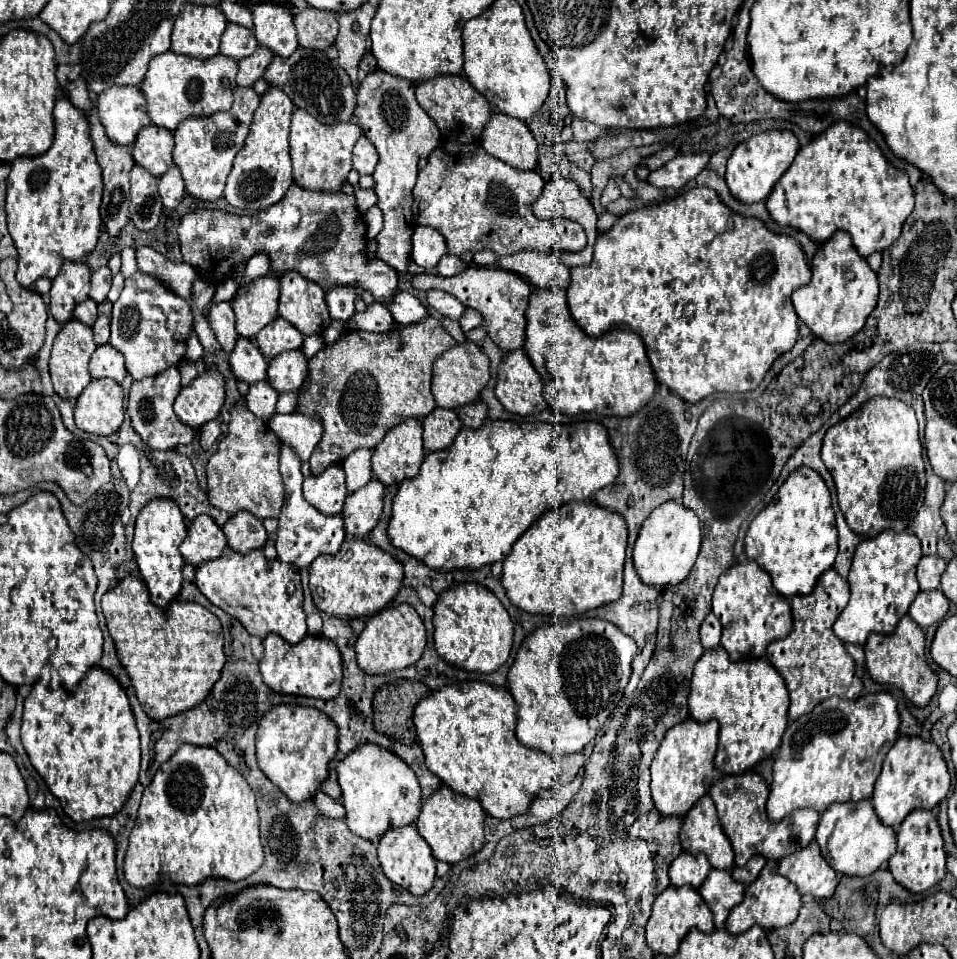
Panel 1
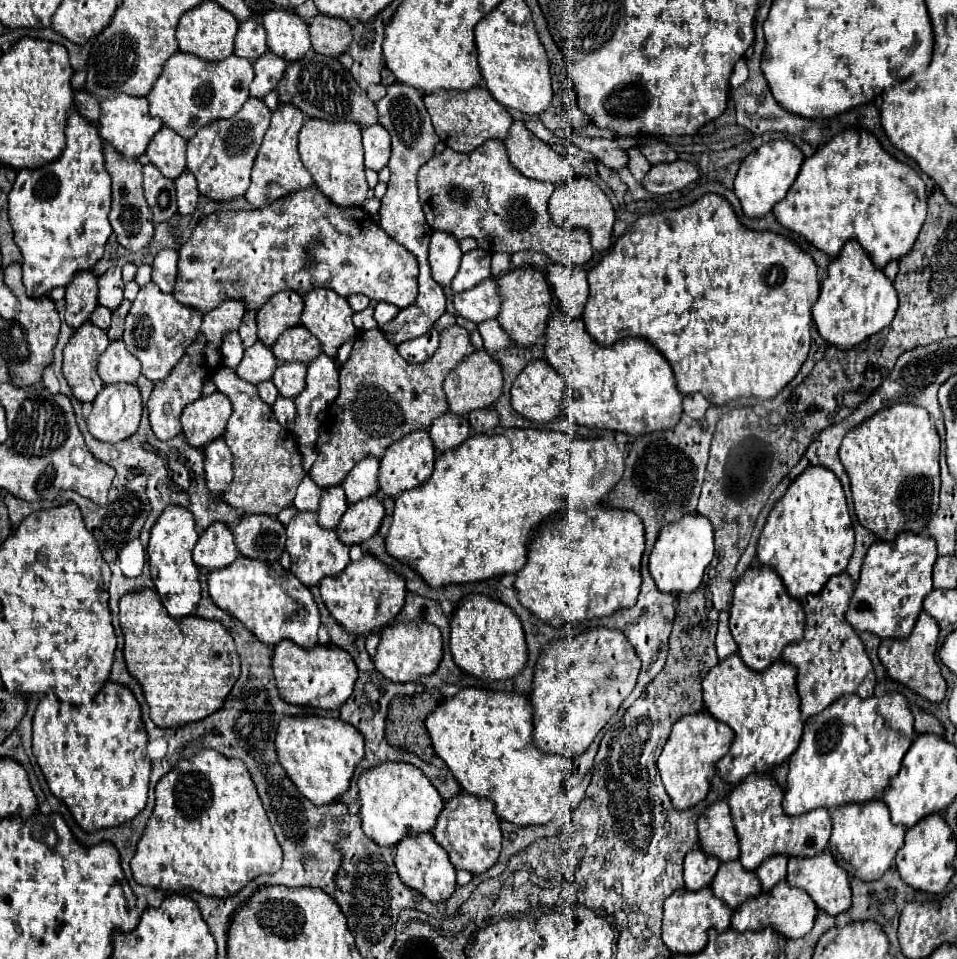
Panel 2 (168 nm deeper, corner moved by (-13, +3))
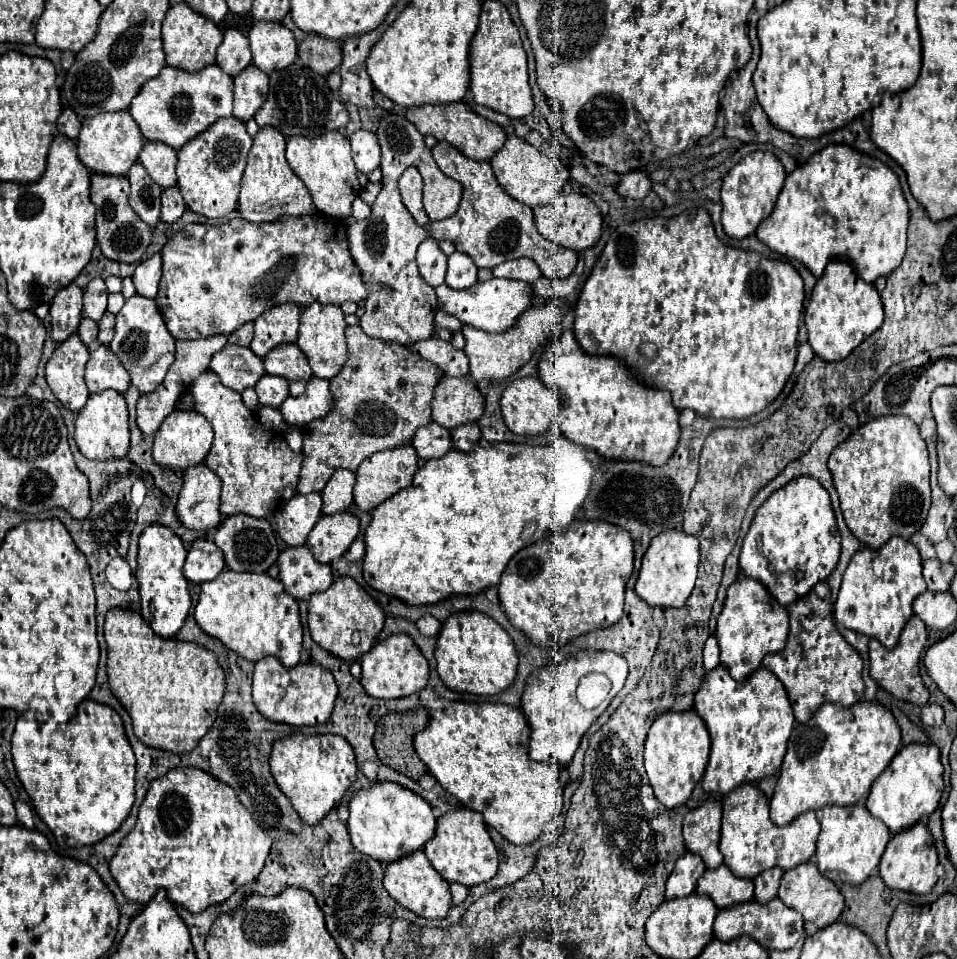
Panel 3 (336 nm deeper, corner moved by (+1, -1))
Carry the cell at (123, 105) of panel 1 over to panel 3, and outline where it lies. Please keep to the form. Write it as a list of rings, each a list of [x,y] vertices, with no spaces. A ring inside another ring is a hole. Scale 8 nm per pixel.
[[[128,111],[100,113],[96,117],[88,117],[82,121],[82,129],[78,137],[78,157],[80,157],[80,163],[90,173],[124,177],[128,169],[136,163],[142,145],[144,145],[144,137],[140,133],[140,127],[128,115]]]

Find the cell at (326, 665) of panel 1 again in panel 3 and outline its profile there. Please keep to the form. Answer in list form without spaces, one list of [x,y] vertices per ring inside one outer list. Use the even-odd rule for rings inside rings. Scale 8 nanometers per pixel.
[[[264,657],[256,663],[252,699],[260,715],[264,715],[268,721],[288,723],[296,727],[326,723],[332,715],[336,695],[338,687],[332,673],[316,663],[300,663],[292,669],[284,667],[276,657]]]

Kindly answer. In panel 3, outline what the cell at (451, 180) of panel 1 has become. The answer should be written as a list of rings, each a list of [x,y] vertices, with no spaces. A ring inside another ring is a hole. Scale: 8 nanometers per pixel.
[[[438,141],[432,149],[434,159],[440,167],[440,171],[452,179],[456,179],[462,189],[462,201],[458,211],[444,219],[444,221],[436,221],[430,223],[428,215],[422,207],[422,187],[420,187],[420,171],[416,167],[408,167],[398,185],[400,185],[400,195],[402,195],[402,203],[406,205],[406,209],[412,213],[414,221],[418,225],[430,225],[430,233],[434,239],[442,241],[442,239],[450,239],[456,245],[456,251],[470,255],[470,259],[476,263],[476,267],[488,267],[494,269],[496,265],[508,261],[508,259],[518,259],[518,257],[528,257],[532,261],[536,261],[536,265],[542,269],[542,275],[546,275],[548,279],[566,279],[578,261],[576,251],[560,247],[556,243],[552,243],[550,239],[544,239],[534,225],[534,215],[532,209],[526,207],[524,203],[512,199],[504,189],[500,189],[492,167],[488,161],[474,161],[468,159],[466,155],[462,155],[458,149],[454,149],[452,145]]]

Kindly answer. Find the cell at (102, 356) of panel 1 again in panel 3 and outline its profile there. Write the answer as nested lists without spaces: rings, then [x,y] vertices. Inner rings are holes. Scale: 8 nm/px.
[[[98,345],[98,349],[90,353],[90,361],[86,363],[84,379],[92,395],[102,393],[106,389],[112,389],[116,393],[126,393],[130,385],[128,371],[106,345]]]

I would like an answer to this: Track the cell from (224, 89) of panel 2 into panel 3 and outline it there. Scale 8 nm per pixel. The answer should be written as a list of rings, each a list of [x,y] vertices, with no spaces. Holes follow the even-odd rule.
[[[210,65],[196,73],[164,67],[158,77],[144,83],[140,93],[132,99],[128,113],[138,123],[146,141],[160,141],[178,151],[218,119],[232,115],[232,77],[218,65]]]

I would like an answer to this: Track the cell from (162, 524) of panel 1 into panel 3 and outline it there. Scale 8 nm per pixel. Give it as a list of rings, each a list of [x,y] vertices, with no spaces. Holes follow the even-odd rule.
[[[156,523],[152,527],[146,527],[140,535],[140,549],[138,549],[138,593],[140,593],[140,605],[142,605],[142,617],[152,627],[152,631],[164,639],[176,637],[180,627],[184,625],[184,619],[190,611],[190,591],[188,581],[182,575],[186,559],[186,549],[178,535],[174,535],[168,527],[158,527]]]

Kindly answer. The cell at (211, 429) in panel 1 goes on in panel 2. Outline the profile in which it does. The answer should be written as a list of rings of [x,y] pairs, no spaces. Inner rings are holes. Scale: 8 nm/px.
[[[224,437],[214,439],[204,447],[204,469],[206,469],[206,481],[214,495],[220,495],[226,491],[230,479],[232,479],[232,455],[226,447]]]

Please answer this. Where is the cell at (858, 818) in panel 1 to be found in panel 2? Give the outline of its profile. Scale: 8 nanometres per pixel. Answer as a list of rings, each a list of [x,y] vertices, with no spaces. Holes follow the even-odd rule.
[[[884,801],[870,803],[850,803],[842,805],[832,813],[832,837],[828,851],[834,859],[852,875],[862,881],[874,881],[884,875],[892,865],[896,853],[902,849],[906,827],[894,825]]]

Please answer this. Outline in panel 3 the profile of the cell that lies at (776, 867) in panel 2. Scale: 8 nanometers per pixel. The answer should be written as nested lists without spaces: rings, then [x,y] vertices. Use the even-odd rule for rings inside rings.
[[[772,867],[772,871],[764,871],[754,879],[756,891],[754,891],[754,901],[758,903],[768,903],[776,897],[778,887],[780,887],[780,879],[782,879],[784,871],[780,867]]]

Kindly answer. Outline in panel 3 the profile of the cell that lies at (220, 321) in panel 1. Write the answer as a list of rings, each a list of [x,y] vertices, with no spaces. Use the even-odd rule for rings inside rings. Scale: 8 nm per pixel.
[[[246,323],[242,325],[238,331],[234,331],[230,337],[228,337],[228,343],[230,345],[242,345],[242,347],[248,347],[250,341],[254,337],[254,323]]]

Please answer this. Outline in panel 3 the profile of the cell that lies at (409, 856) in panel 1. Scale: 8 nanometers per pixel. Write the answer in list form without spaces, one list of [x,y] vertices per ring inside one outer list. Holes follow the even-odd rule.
[[[422,849],[386,865],[384,889],[388,891],[388,895],[392,899],[396,899],[396,903],[400,903],[402,907],[406,907],[412,913],[426,917],[426,919],[444,919],[452,907],[450,883],[434,871],[434,867],[430,865],[430,861]]]

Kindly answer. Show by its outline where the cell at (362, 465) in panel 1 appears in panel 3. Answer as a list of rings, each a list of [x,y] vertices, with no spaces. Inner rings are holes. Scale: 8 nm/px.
[[[348,469],[334,471],[332,479],[326,483],[322,491],[322,513],[334,515],[340,511],[346,511],[352,505],[352,487],[354,487],[356,475]]]

